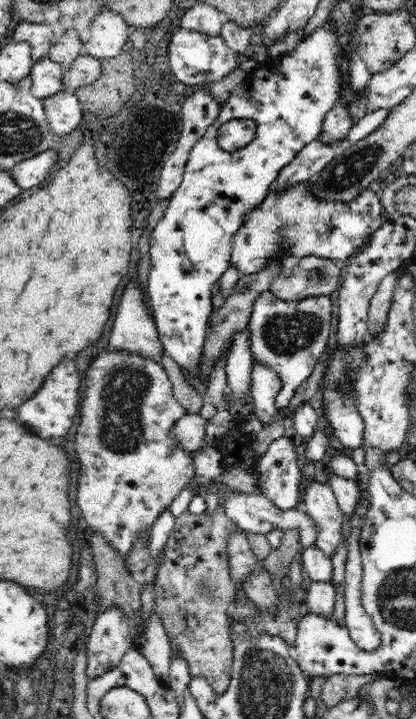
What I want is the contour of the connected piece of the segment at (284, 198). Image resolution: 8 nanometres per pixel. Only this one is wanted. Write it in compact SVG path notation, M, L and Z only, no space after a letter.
M311 180L302 181L290 188L275 188L269 190L268 194L260 200L260 204L256 204L256 207L245 214L244 224L241 224L240 230L234 235L234 240L232 244L232 258L230 258L229 264L231 268L235 268L237 272L243 275L252 275L260 272L264 272L265 269L269 268L269 265L273 264L273 261L282 261L283 259L287 262L294 262L300 259L304 259L308 256L316 256L320 259L328 259L330 261L336 261L339 263L347 263L356 253L358 253L364 245L368 244L372 238L372 234L380 228L382 224L382 205L379 200L379 193L373 192L371 189L364 189L355 199L350 199L348 201L332 200L332 199L320 199L316 196L315 192L312 192Z

